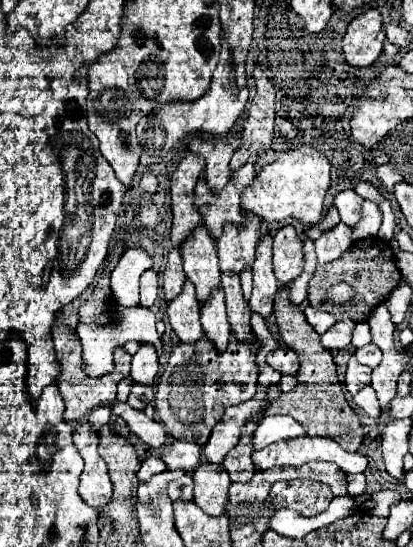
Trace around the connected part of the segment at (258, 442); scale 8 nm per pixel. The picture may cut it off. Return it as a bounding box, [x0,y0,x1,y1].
[254,415,306,449]

